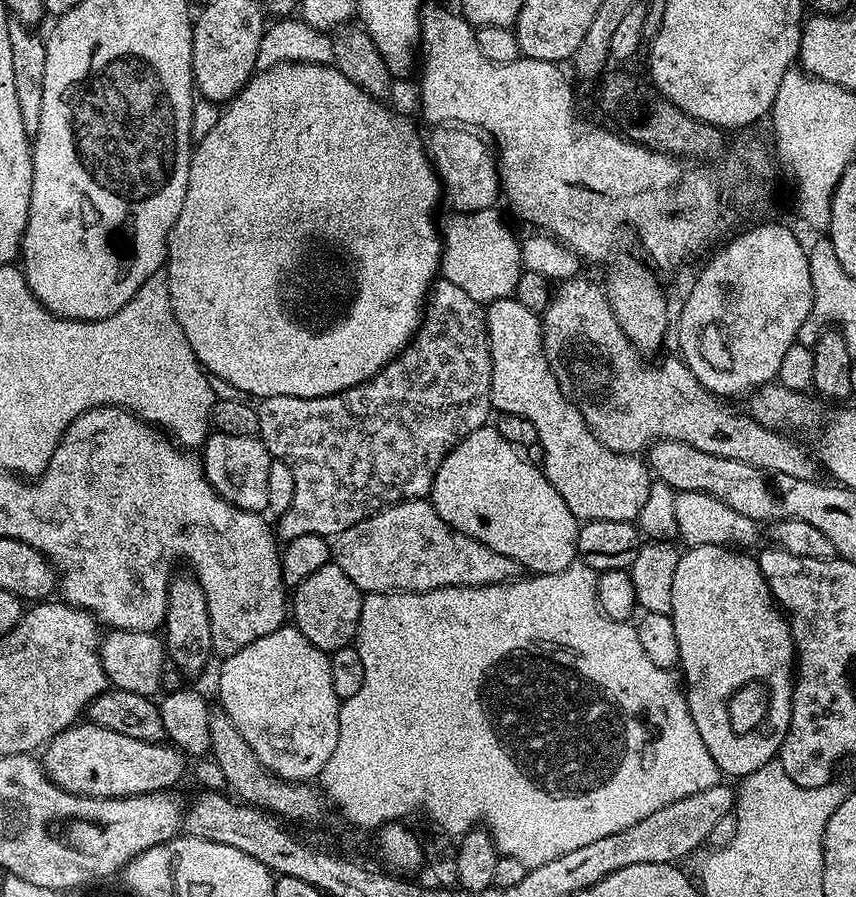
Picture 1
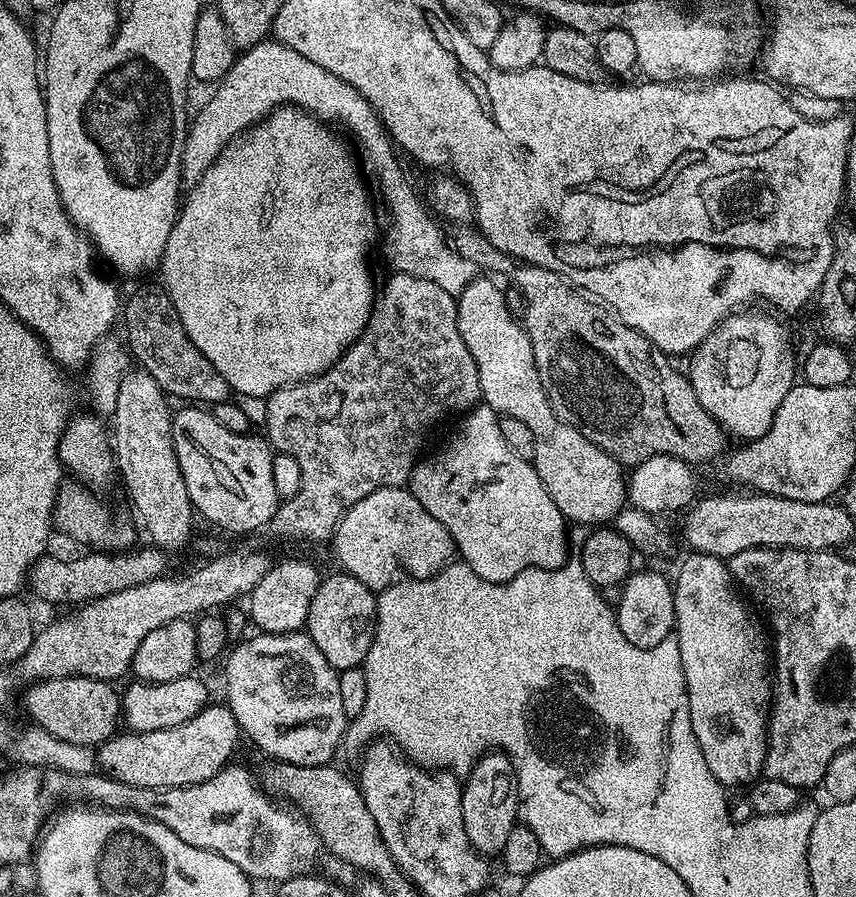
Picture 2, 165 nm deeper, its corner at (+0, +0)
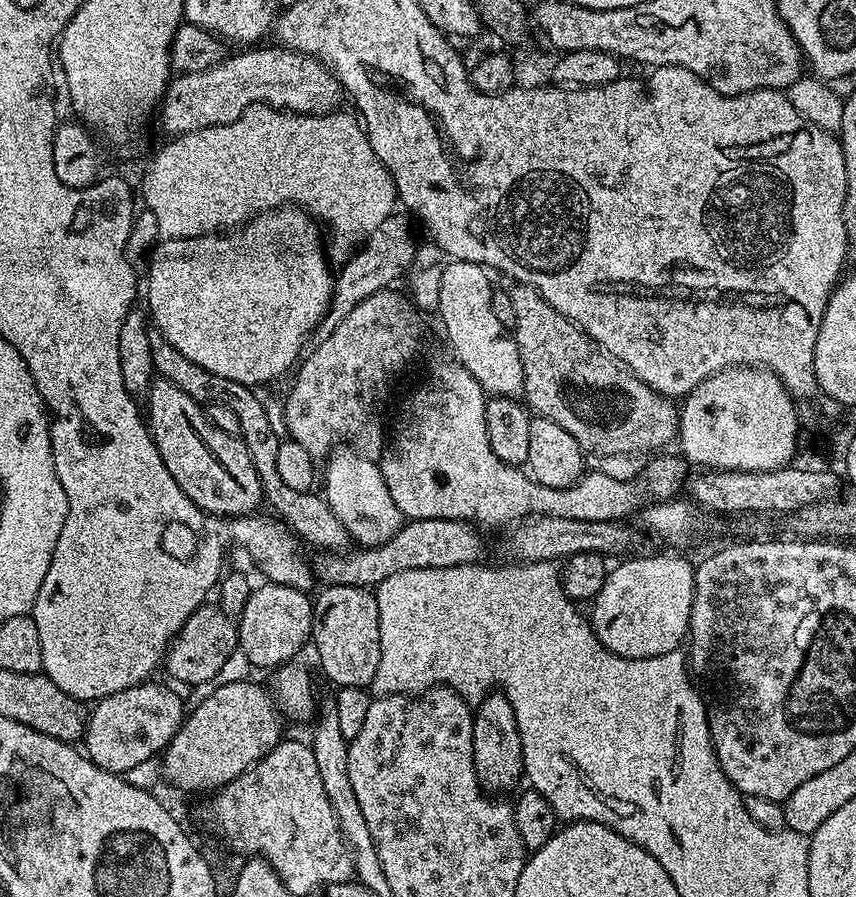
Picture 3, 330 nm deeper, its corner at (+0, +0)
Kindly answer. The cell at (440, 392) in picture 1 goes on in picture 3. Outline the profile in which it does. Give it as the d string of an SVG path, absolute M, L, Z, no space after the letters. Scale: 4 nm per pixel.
M396 291L378 292L358 302L354 310L338 323L337 329L323 337L319 341L321 344L303 357L299 365L300 374L284 404L284 424L288 427L287 435L302 442L312 456L327 457L334 446L343 444L355 446L365 456L373 458L383 453L386 436L384 440L384 420L380 417L380 407L388 400L388 372L402 371L415 358L420 348L420 335L424 332L420 325L421 313L405 293L403 296Z

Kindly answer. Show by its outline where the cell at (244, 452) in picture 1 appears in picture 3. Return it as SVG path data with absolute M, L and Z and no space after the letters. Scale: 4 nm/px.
M163 378L153 379L151 388L146 393L148 400L148 408L146 404L146 423L148 431L152 433L154 442L158 446L158 454L162 454L162 462L166 462L166 470L170 470L170 474L174 474L174 480L178 482L178 486L182 486L182 490L190 497L203 512L211 512L213 516L222 516L231 518L233 516L250 516L257 511L256 508L262 504L264 500L264 490L262 482L254 482L252 480L252 472L250 472L250 463L248 468L244 468L242 464L242 476L244 480L240 482L230 470L214 470L214 472L222 472L222 484L224 486L206 486L206 474L196 474L196 470L182 468L178 466L176 460L180 460L180 448L186 440L186 422L190 422L198 432L206 432L208 428L204 426L206 422L210 422L207 411L202 407L201 401L190 398L190 394L186 394L186 390L180 390L174 382Z

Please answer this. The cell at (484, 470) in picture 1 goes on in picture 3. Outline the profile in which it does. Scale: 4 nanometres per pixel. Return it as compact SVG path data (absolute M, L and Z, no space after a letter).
M452 358L438 365L432 377L413 394L412 413L404 429L393 440L391 437L379 461L380 473L390 490L390 496L408 520L450 518L467 520L473 526L485 524L488 528L500 528L503 524L515 525L530 516L566 516L577 508L574 502L575 487L542 486L523 467L502 462L498 454L494 454L490 434L486 432L487 405L484 387L470 370Z

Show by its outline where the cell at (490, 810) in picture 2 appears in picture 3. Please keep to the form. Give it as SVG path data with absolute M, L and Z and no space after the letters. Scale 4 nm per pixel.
M493 690L475 705L472 718L472 737L474 738L474 766L480 779L480 787L489 794L508 794L519 780L522 780L524 771L524 751L522 738L518 730L518 722L514 718L514 706L510 706L510 698L499 690Z

